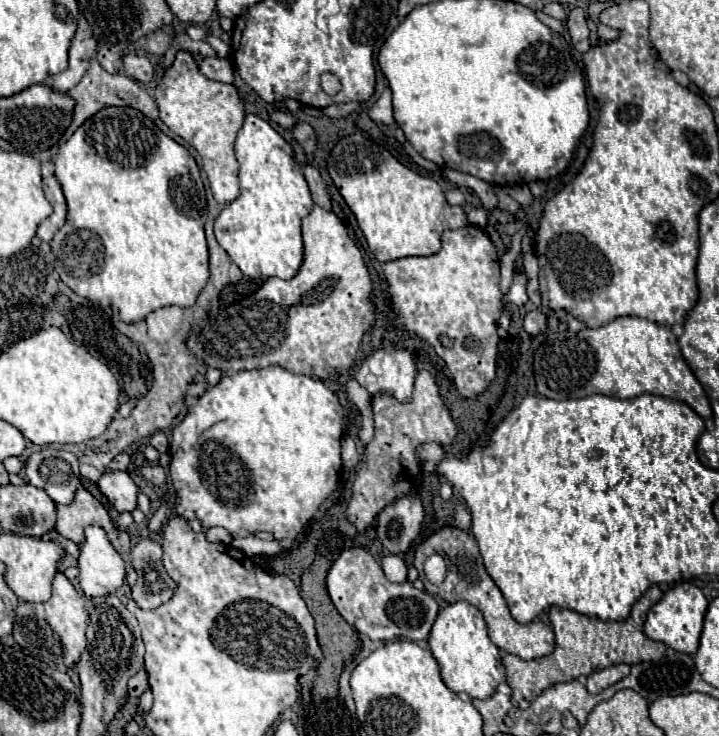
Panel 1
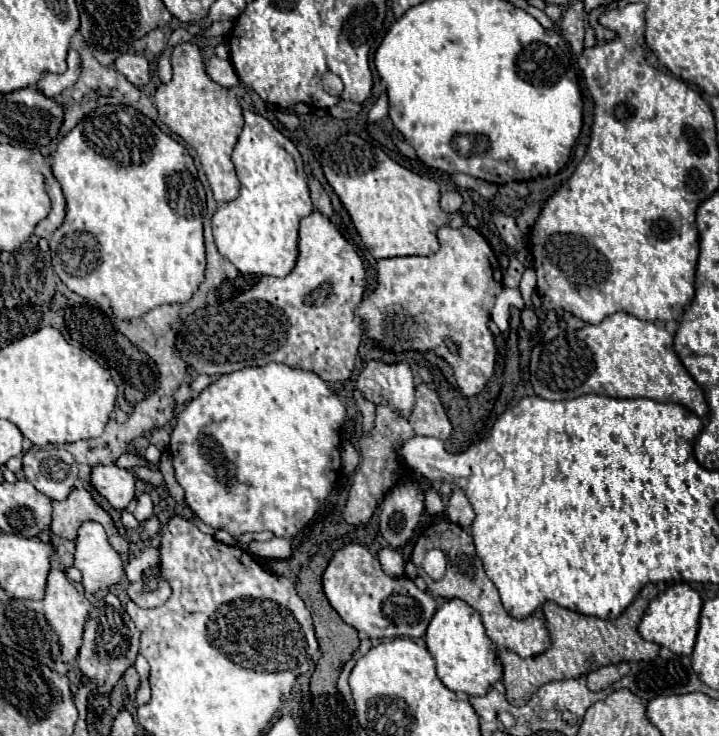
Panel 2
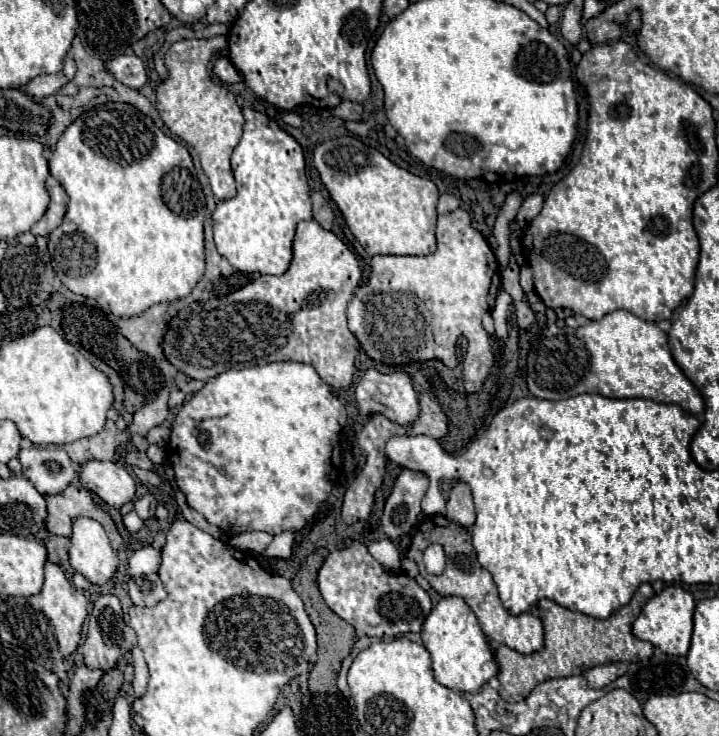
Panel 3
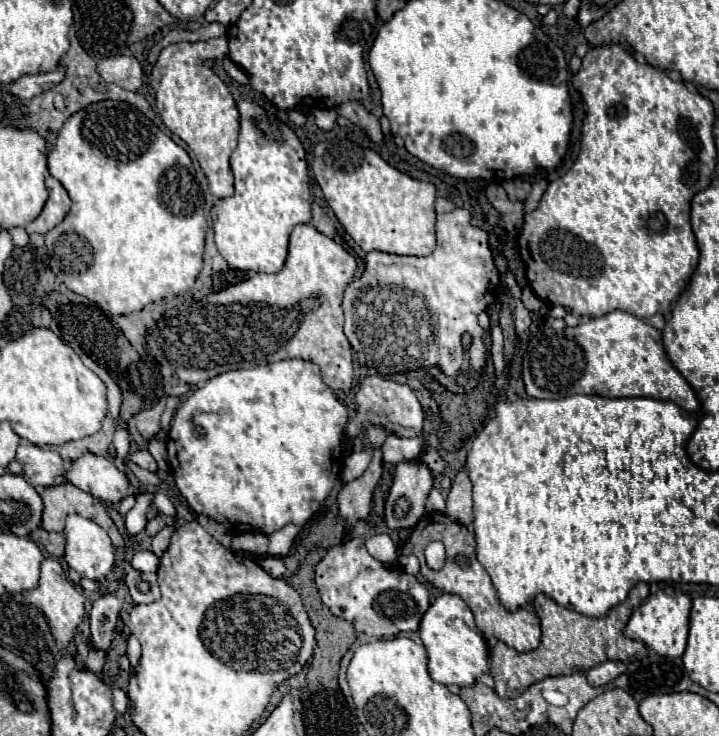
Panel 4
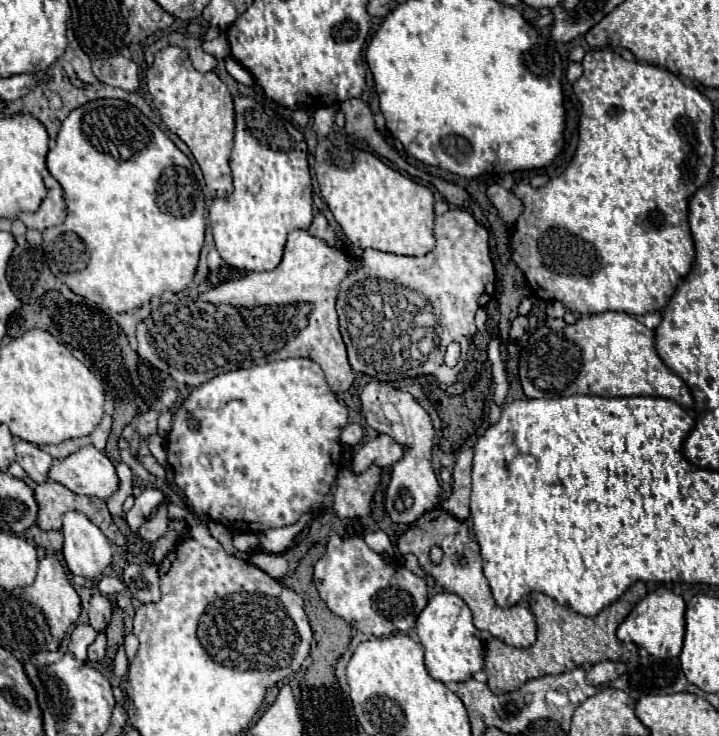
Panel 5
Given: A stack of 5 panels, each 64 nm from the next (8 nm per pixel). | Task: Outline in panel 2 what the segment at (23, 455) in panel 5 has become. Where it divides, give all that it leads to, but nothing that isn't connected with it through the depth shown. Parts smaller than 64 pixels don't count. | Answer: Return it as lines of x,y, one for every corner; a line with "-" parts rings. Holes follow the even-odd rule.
32,448
24,452
22,466
26,480
52,500
64,500
78,478
78,466
64,448

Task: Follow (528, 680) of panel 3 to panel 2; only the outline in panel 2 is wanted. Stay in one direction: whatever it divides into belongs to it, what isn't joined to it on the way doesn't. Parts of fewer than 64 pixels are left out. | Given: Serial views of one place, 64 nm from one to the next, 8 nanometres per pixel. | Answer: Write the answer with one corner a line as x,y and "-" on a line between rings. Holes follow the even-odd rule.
646,584
640,590
640,594
636,596
636,600
618,618
612,618
612,620
584,616
574,610
562,608
554,602
546,602
542,606
542,612
546,618
546,628
550,632
550,648
532,658
520,658
518,654
514,654
510,650
498,652
498,658
504,666
502,684
506,686
506,700
512,702
514,706
524,706
530,700
530,696
546,682
578,678
582,674
588,674
590,670
596,670
596,668
608,666
608,664
642,662
642,660
656,658
660,646
654,642
642,640
638,634
640,618
646,610
648,602
656,596
658,596
656,586
-
640,606
642,606
642,612
640,612

